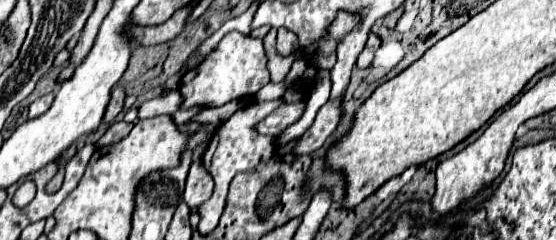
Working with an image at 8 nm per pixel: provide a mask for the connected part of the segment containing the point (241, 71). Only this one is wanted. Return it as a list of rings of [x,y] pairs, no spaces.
[[[232,31],[220,41],[220,45],[198,67],[194,67],[182,77],[180,93],[184,95],[184,109],[192,105],[218,107],[232,99],[256,95],[268,83],[270,83],[270,71],[266,67],[262,39],[254,39],[250,35]]]

